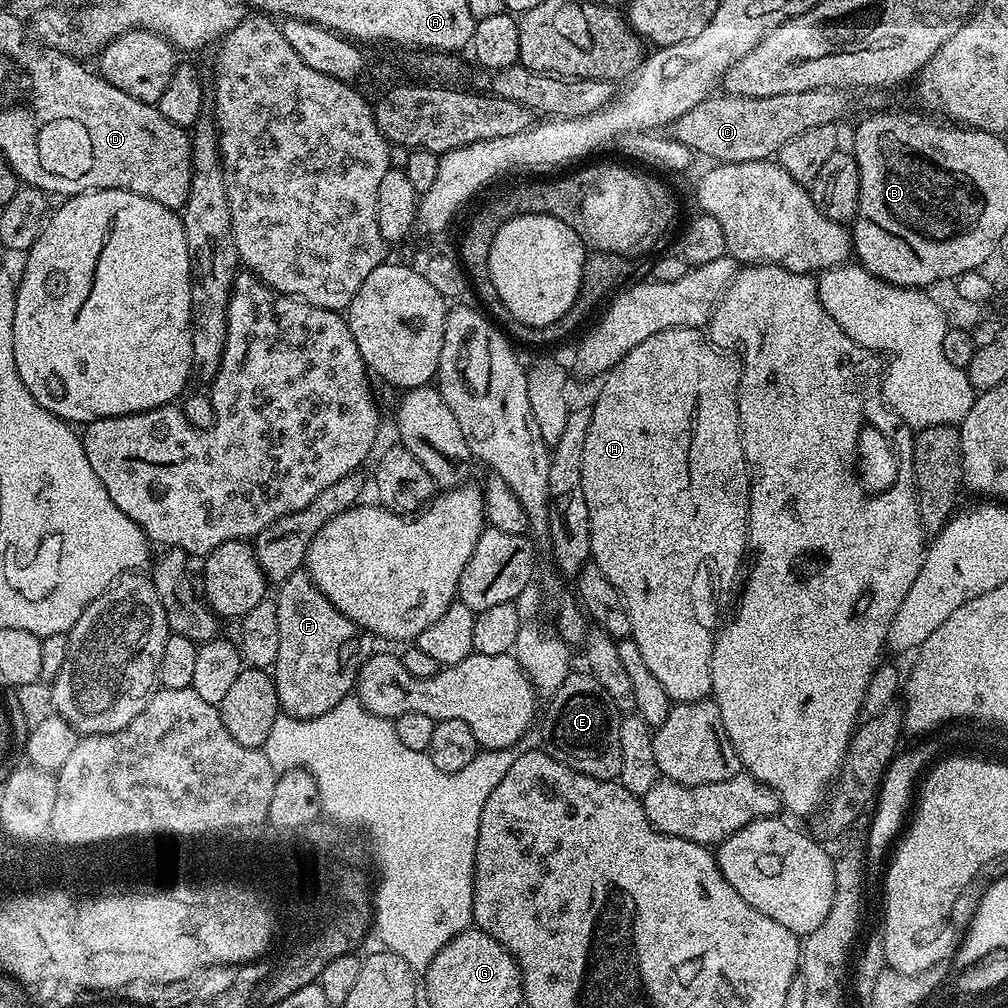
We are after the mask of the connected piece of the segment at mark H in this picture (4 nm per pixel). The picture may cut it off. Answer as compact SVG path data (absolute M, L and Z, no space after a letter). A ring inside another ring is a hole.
M698 328L662 330L646 338L646 342L638 342L638 346L634 346L634 350L630 350L630 354L620 359L603 377L604 385L596 396L596 404L591 405L590 434L586 434L586 446L582 450L582 494L586 498L590 518L591 559L600 567L602 574L610 578L610 582L624 599L632 627L630 639L638 646L638 651L646 661L646 667L654 673L658 682L662 682L662 690L666 690L669 698L681 704L707 700L712 696L712 651L718 639L718 625L721 623L720 607L736 584L736 575L740 572L744 551L747 553L750 548L748 515L752 478L740 437L738 406L742 368L735 359L732 361L728 356L731 355L717 348Z

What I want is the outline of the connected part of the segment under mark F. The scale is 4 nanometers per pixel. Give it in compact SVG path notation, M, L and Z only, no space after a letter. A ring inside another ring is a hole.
M301 570L290 574L290 578L279 581L280 588L274 593L278 610L278 658L274 665L276 693L280 699L281 709L289 716L297 716L299 720L312 720L316 716L326 714L338 706L338 702L349 699L356 686L356 675L366 659L362 629L346 614L342 614L318 590L307 571Z

